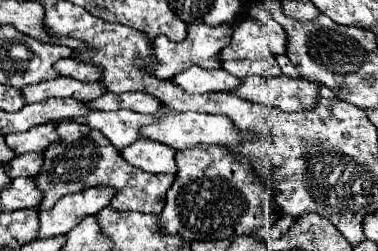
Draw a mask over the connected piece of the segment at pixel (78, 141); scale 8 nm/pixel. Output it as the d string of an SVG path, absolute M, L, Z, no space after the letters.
M65 121L65 123L59 123L57 127L57 133L61 137L61 141L53 143L47 151L45 151L45 161L43 161L43 169L41 173L35 177L35 183L37 187L43 191L43 205L39 207L39 211L43 209L51 209L59 197L67 195L67 193L77 193L77 191L83 191L87 187L95 187L95 185L109 185L109 187L115 187L117 189L117 195L115 199L111 201L111 207L117 209L117 211L141 211L141 213L155 213L159 215L163 211L163 205L165 205L165 193L167 189L171 187L173 183L173 175L155 175L155 173L147 173L147 171L141 171L133 165L129 165L127 161L123 161L123 155L119 149L115 149L111 145L111 141L107 137L103 137L97 129L91 129L89 125L81 125L77 121Z

